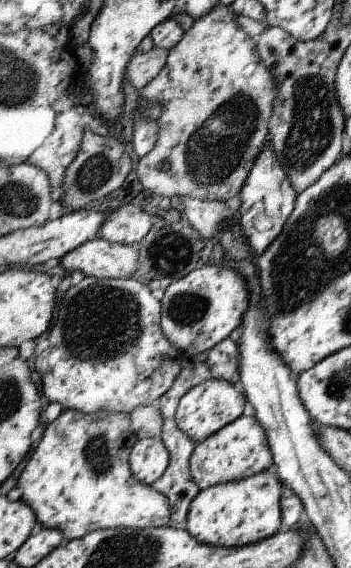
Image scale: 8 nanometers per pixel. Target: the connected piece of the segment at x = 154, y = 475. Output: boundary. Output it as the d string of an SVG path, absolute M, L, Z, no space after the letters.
M160 436L137 440L131 453L131 475L146 485L160 480L170 465L170 451Z

